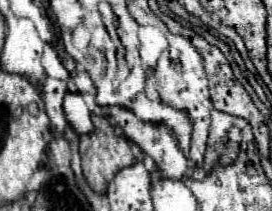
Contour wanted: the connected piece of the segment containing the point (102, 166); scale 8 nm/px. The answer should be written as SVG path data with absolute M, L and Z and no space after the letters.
M92 117L94 133L80 137L84 179L96 193L104 193L110 179L124 167L136 163L126 137L114 133L106 117Z

